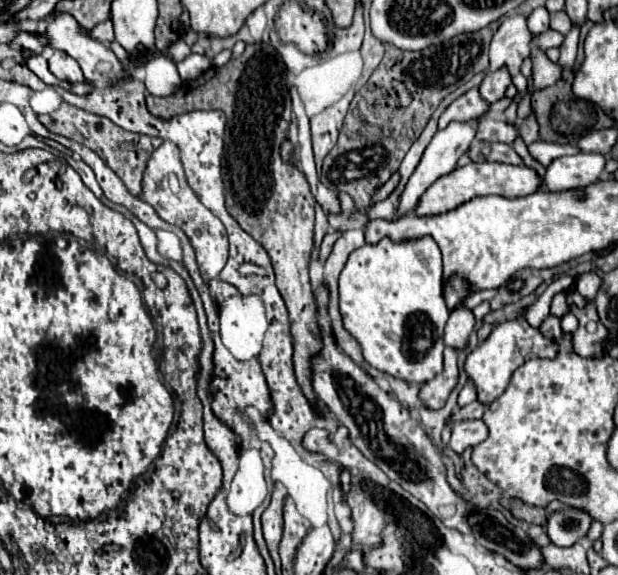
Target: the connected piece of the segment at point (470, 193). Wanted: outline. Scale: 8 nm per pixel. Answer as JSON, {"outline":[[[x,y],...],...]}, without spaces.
{"outline":[[[468,163],[464,167],[454,169],[452,173],[440,177],[436,183],[428,187],[428,191],[422,195],[416,215],[440,215],[446,211],[456,209],[458,205],[474,199],[474,197],[486,197],[486,195],[502,195],[502,197],[524,197],[530,193],[536,193],[544,185],[544,179],[530,167],[514,167],[506,163]]]}

